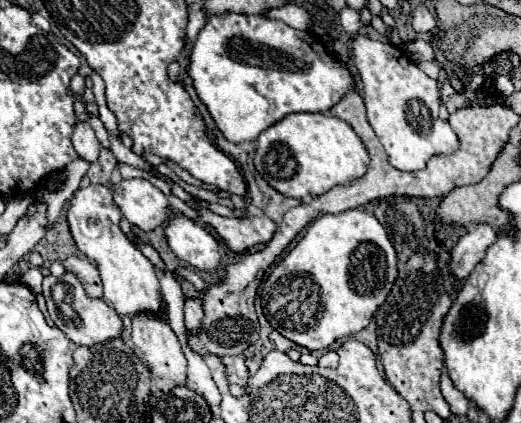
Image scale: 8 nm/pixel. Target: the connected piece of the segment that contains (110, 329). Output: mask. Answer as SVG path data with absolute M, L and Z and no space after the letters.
M66 272L60 278L44 278L42 292L46 296L50 318L74 344L94 346L94 344L102 344L106 340L120 338L124 324L122 324L118 312L114 312L114 308L110 308L102 298L90 298L86 294L86 290L82 288L82 282L74 274Z

